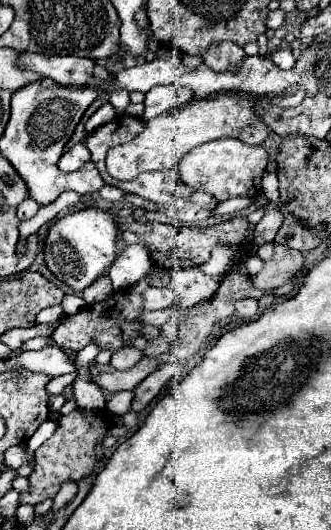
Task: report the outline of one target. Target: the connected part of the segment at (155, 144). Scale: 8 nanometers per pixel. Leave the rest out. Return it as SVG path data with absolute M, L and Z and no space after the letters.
M215 95L205 99L193 99L191 103L187 103L177 111L163 113L147 121L145 131L139 133L133 141L113 147L107 153L107 169L115 179L131 181L147 171L163 171L177 167L179 161L189 151L207 141L235 137L249 145L263 145L263 141L269 135L269 127L255 113L257 105L261 103L253 103L245 95Z

